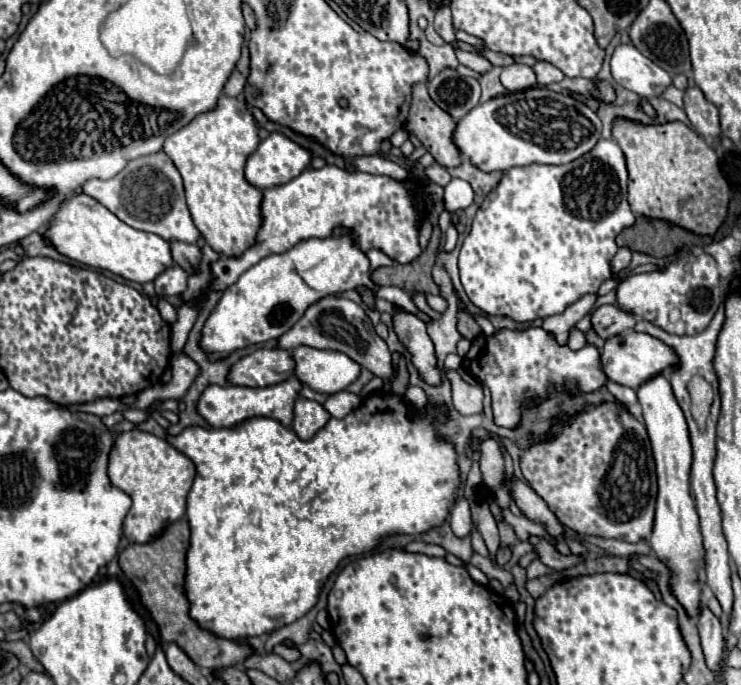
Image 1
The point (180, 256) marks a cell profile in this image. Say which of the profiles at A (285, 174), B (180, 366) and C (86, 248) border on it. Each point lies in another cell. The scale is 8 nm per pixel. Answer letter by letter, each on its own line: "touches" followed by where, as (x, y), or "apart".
A: apart
B: apart
C: touches (170, 252)

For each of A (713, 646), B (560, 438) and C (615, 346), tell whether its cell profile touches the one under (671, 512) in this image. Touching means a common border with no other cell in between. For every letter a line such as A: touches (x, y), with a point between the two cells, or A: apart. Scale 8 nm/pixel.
A: touches (698, 609)
B: touches (656, 477)
C: touches (648, 379)

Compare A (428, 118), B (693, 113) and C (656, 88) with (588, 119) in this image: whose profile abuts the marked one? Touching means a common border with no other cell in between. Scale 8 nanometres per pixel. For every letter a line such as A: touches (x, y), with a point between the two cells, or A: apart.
A: touches (453, 143)
B: apart
C: apart

